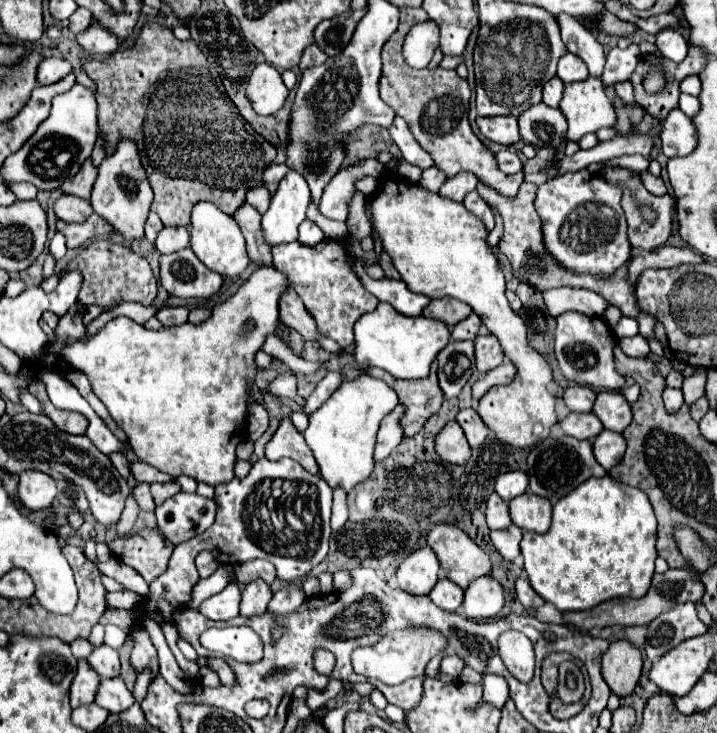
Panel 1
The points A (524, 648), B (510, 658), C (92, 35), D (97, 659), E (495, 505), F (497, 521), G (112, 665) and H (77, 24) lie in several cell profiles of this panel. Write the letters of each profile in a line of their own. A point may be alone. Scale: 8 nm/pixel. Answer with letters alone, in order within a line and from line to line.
A B
C
D G
E F
H

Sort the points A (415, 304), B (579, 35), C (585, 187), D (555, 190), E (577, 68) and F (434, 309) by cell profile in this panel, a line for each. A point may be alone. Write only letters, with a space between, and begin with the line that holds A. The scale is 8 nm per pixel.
A
B
C D
E
F

